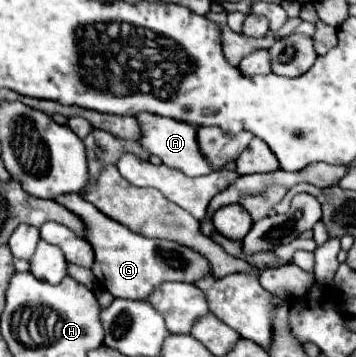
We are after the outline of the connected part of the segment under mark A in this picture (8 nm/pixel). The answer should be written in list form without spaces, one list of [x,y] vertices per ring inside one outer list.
[[[141,113],[137,115],[137,123],[139,123],[139,131],[141,137],[137,139],[139,145],[149,151],[151,155],[157,155],[165,165],[181,169],[185,175],[189,177],[197,177],[197,175],[207,175],[211,173],[211,165],[203,159],[203,155],[197,149],[197,133],[195,127],[169,119],[169,117],[161,117],[161,115],[153,115],[153,113]]]

